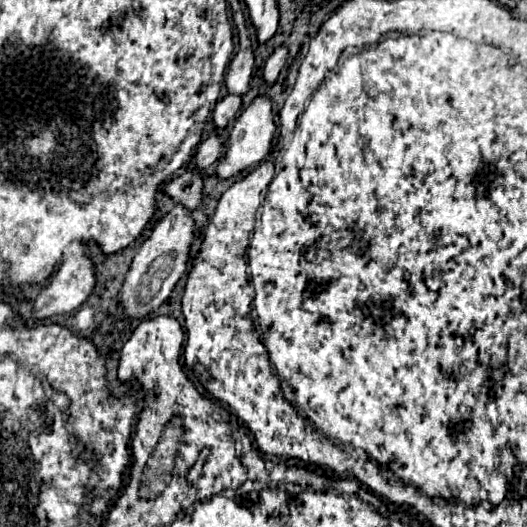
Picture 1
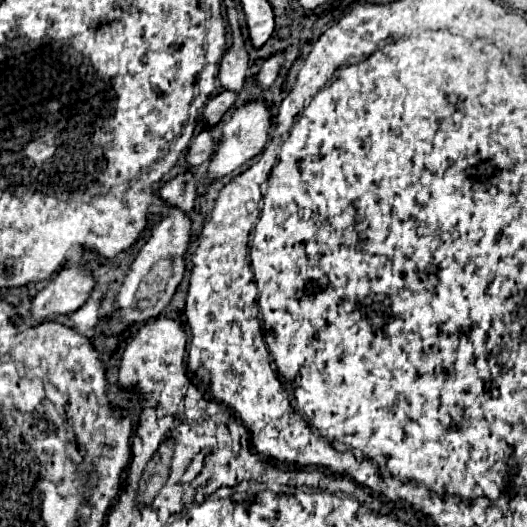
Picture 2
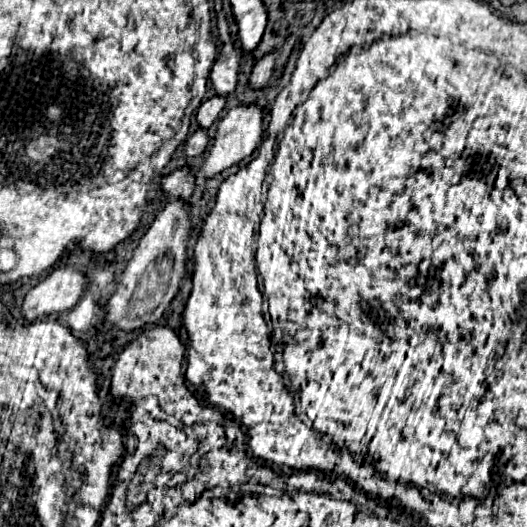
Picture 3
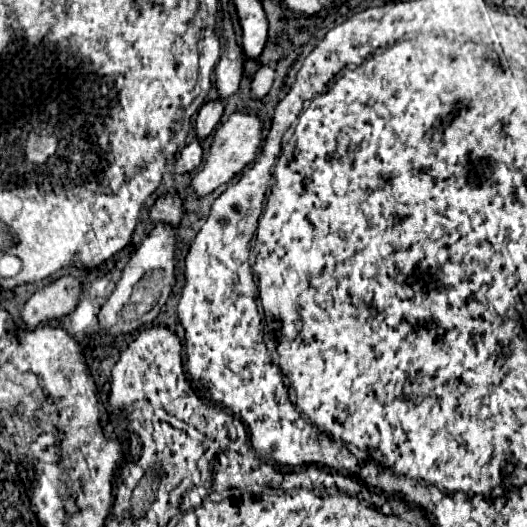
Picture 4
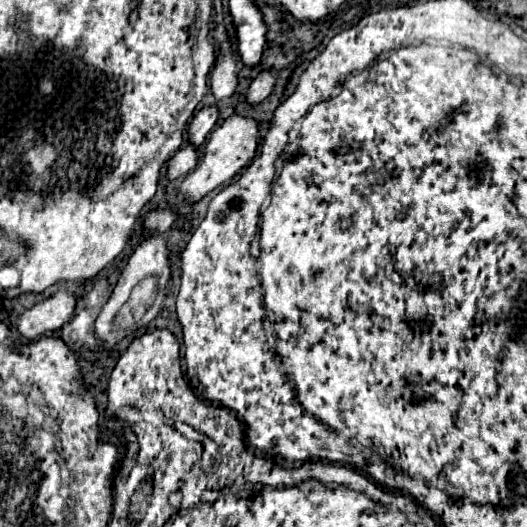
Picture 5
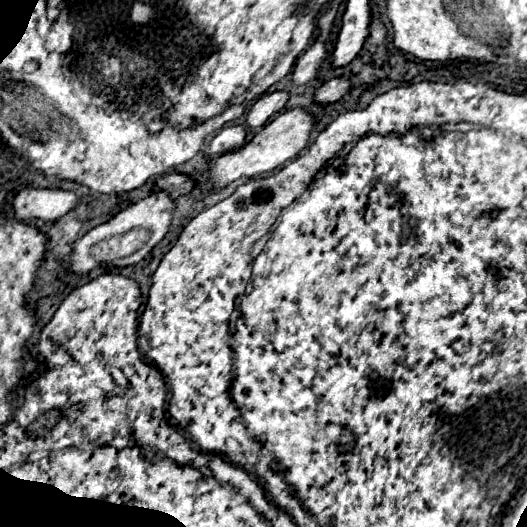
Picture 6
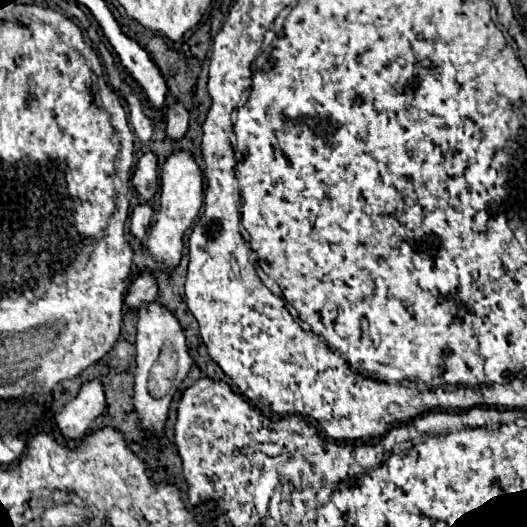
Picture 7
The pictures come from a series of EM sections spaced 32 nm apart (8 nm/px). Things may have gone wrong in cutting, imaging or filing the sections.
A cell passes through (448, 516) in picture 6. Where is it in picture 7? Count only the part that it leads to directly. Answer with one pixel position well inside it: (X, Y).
(401, 111)

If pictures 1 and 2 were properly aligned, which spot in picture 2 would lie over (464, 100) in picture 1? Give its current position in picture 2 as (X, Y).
(460, 94)

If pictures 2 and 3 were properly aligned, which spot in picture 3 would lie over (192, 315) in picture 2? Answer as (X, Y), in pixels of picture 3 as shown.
(195, 321)

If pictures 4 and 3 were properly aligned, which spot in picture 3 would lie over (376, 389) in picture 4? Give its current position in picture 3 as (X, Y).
(379, 393)

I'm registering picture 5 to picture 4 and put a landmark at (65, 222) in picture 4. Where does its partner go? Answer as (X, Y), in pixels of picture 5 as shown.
(64, 232)

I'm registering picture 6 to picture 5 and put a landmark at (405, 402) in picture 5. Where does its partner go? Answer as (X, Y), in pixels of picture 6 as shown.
(333, 444)

